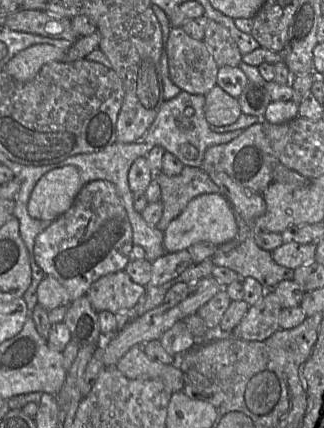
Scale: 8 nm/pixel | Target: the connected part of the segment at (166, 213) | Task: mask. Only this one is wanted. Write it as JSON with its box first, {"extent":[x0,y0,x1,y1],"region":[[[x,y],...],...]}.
{"extent":[155,166,222,232],"region":[[[185,166],[179,175],[167,176],[161,172],[155,178],[161,188],[163,204],[163,214],[156,226],[162,232],[195,197],[206,193],[222,194],[201,167]]]}

